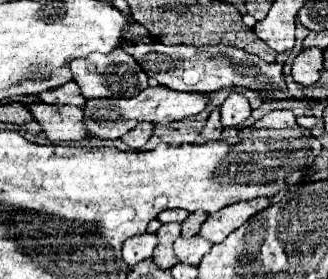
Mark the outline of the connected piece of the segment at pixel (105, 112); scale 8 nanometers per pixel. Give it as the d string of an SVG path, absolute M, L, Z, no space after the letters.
M156 86L156 88L146 88L142 90L136 98L98 98L98 100L86 100L84 104L84 128L88 130L88 134L102 138L102 140L116 140L122 138L128 130L132 130L138 122L146 120L146 122L174 122L174 120L182 120L184 116L194 116L198 112L204 110L204 106L208 104L208 98L202 94L186 94L186 92L176 92L164 86Z

